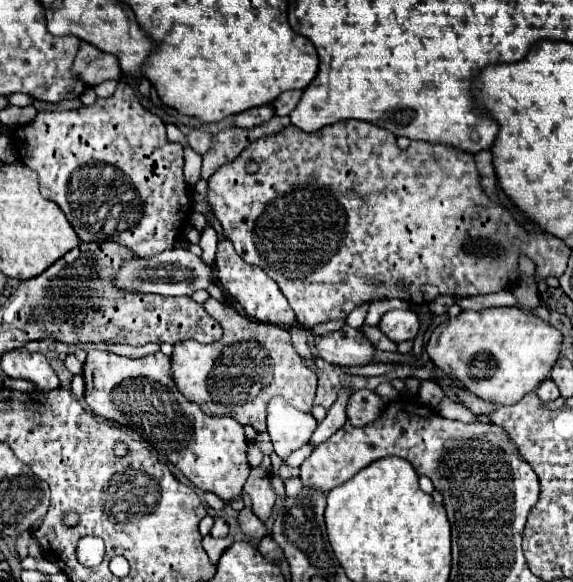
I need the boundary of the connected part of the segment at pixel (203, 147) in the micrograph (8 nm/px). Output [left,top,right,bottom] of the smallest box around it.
[187,129,211,155]

